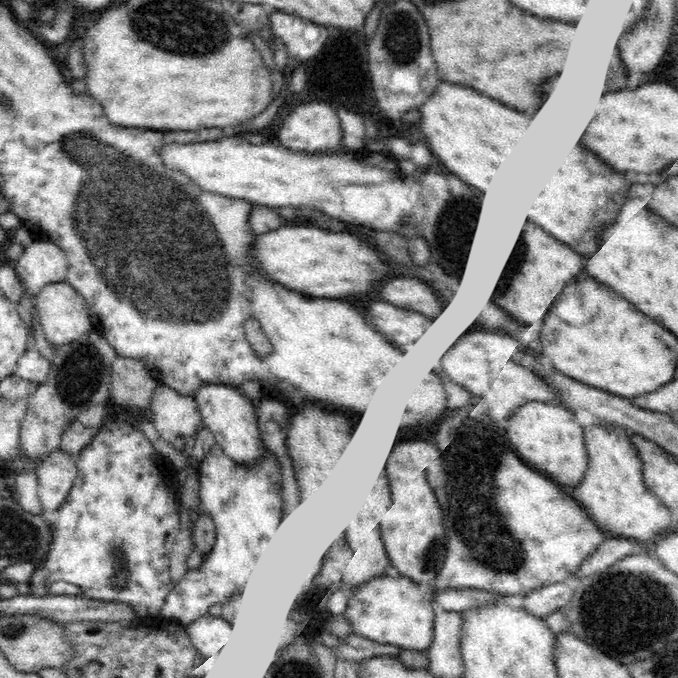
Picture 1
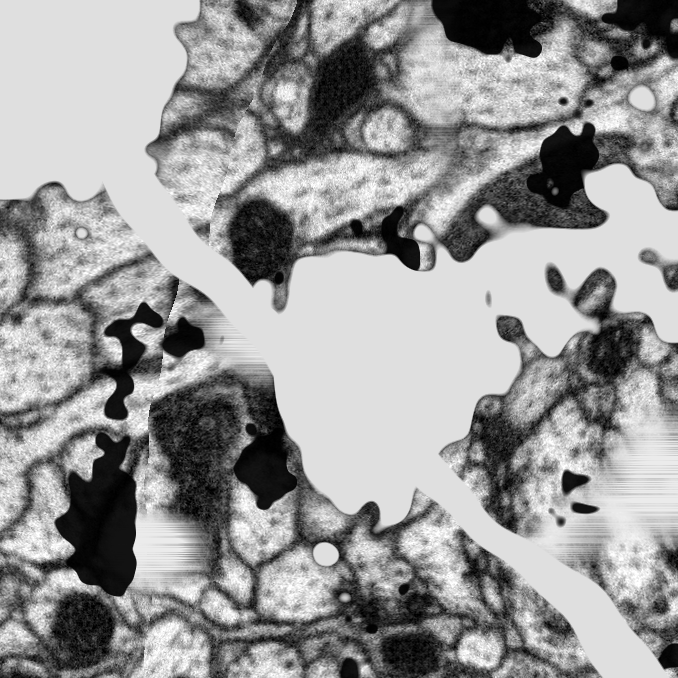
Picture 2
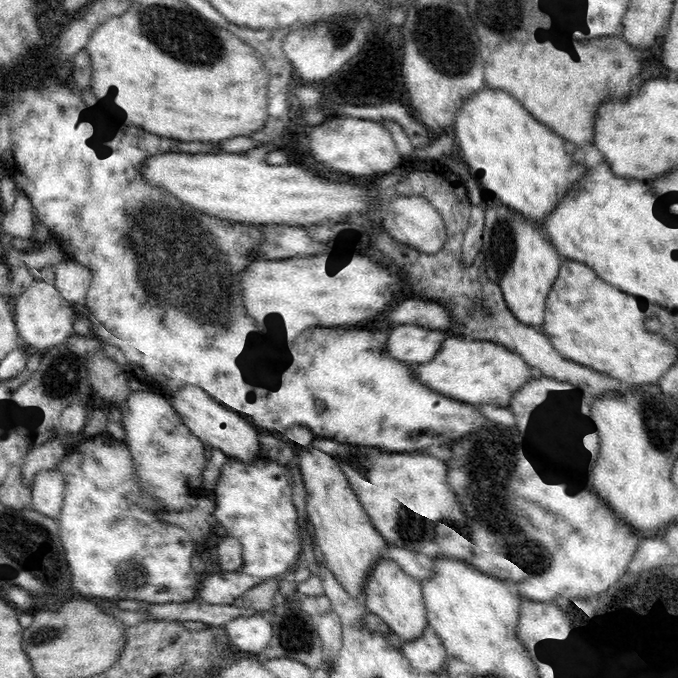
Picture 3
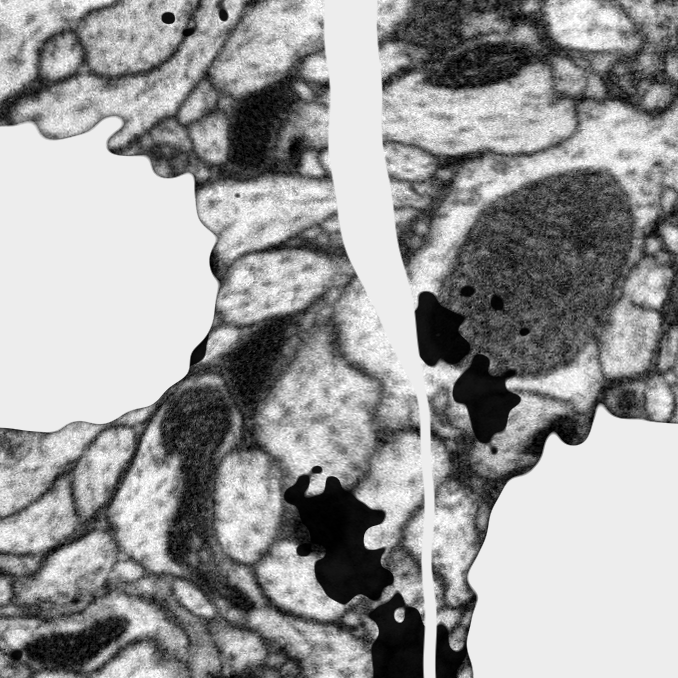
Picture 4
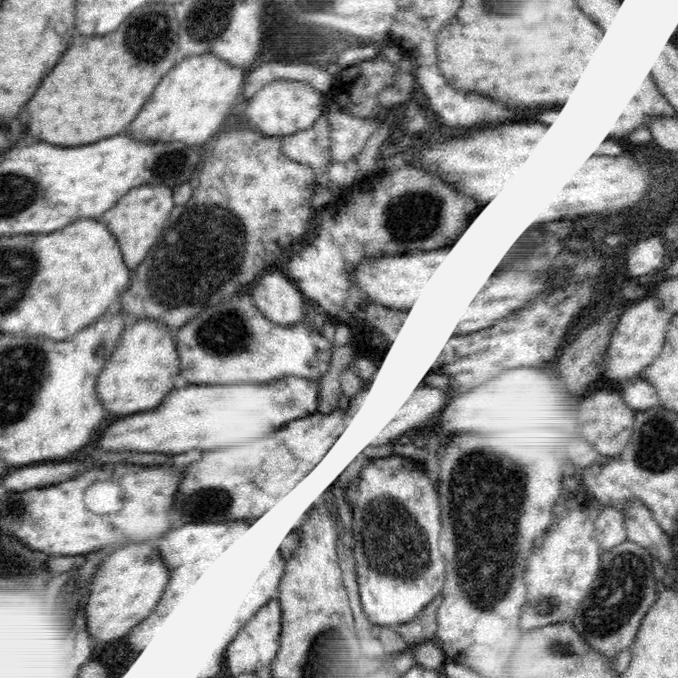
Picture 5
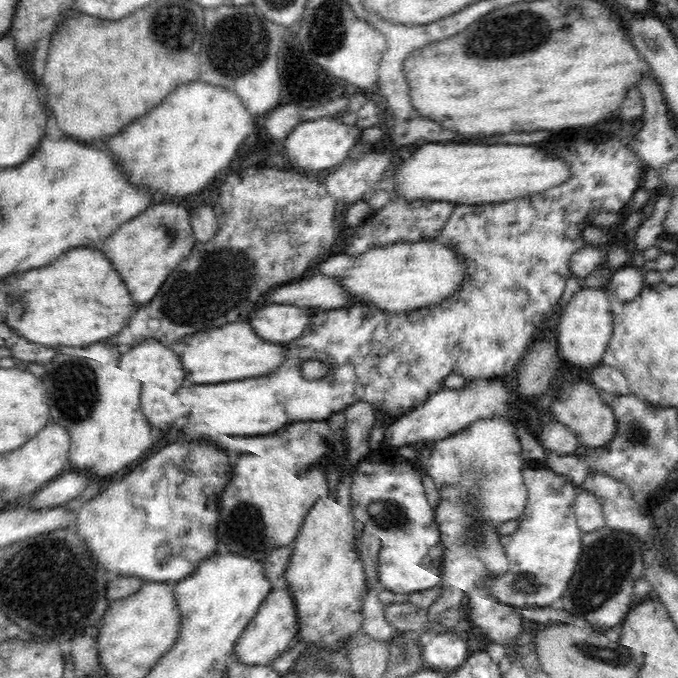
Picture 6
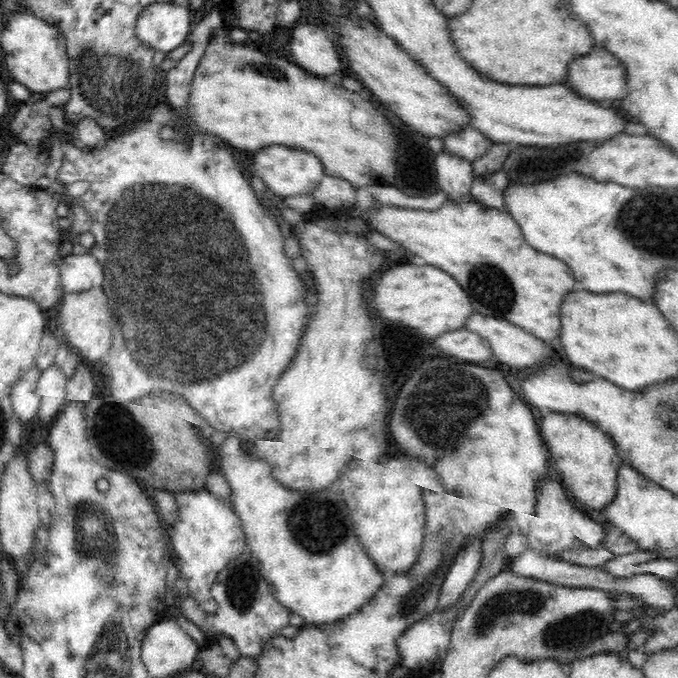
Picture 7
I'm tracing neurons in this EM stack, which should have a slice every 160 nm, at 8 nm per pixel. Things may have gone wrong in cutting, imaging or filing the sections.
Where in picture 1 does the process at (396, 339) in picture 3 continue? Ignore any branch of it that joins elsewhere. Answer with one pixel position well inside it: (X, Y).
(401, 328)

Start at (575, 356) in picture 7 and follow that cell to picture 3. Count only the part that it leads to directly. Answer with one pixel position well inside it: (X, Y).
(605, 331)

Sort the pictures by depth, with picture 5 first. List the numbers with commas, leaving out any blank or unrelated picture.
5, 6, 3, 1, 2, 4, 7

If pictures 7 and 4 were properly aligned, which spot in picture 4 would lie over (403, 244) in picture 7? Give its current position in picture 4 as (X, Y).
(275, 230)

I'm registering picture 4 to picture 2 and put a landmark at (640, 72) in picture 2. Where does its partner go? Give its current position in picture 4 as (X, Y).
(650, 96)

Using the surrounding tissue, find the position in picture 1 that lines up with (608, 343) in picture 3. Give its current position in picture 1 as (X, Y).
(608, 353)

